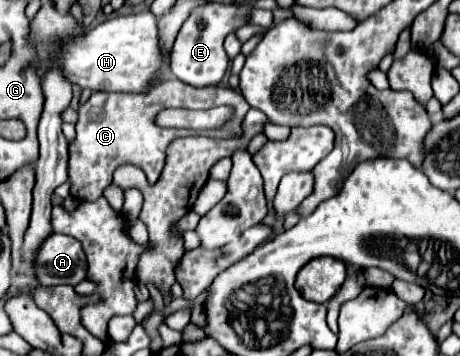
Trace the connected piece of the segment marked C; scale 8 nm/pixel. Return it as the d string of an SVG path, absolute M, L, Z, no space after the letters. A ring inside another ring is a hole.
M164 80L154 86L146 94L120 94L120 92L94 92L80 108L78 108L78 122L76 122L76 136L68 144L68 182L70 182L70 196L94 202L102 196L104 188L112 184L112 172L120 164L138 164L150 184L156 184L160 178L164 164L166 164L166 146L180 136L212 136L212 138L230 138L238 136L240 124L250 110L248 102L240 92L232 88L220 86L206 86L194 88L180 80ZM214 106L230 106L234 110L232 118L214 130L176 130L176 128L160 128L154 124L154 116L162 108L192 108L192 110L208 110Z

